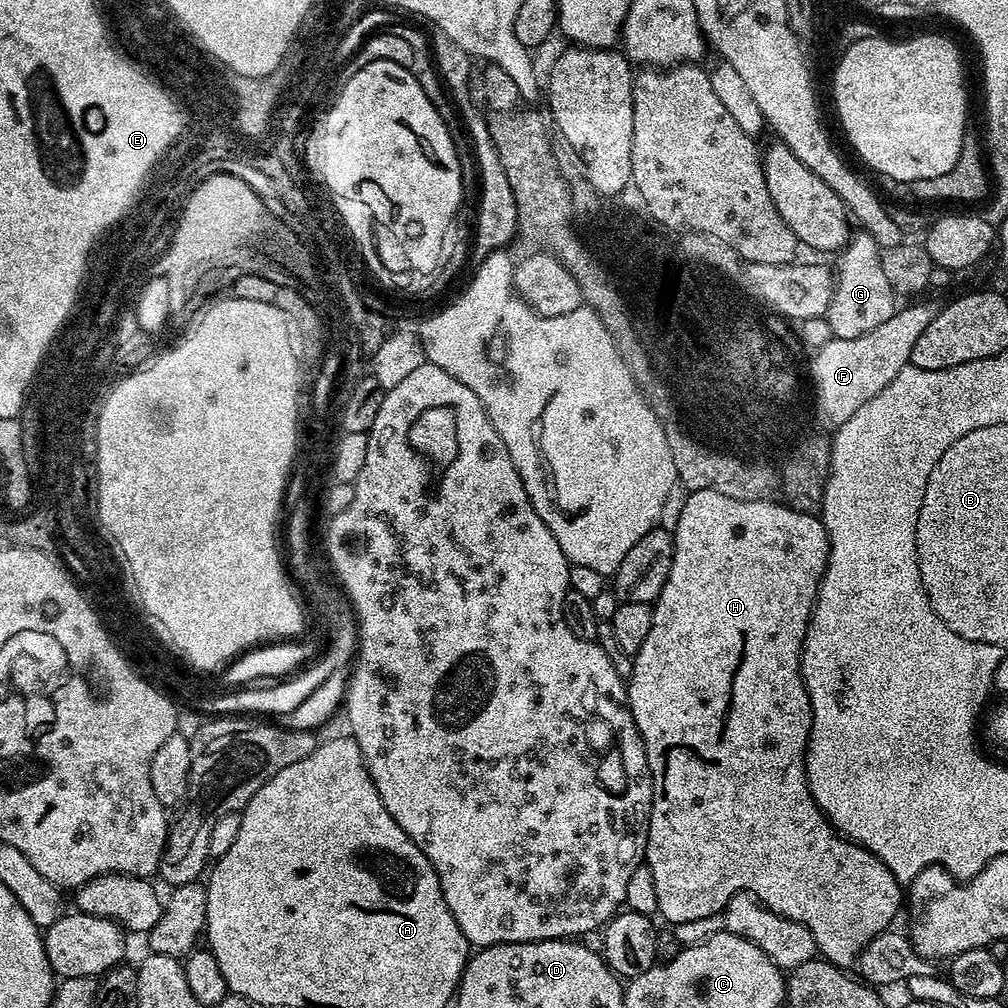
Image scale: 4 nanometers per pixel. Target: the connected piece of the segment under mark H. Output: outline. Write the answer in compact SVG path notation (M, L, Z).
M700 489L687 493L684 498L674 527L676 545L670 578L666 578L666 586L662 586L662 594L656 599L650 634L646 642L642 642L642 650L636 652L632 677L626 682L628 709L644 743L648 769L652 772L652 809L644 860L650 874L654 874L654 891L658 893L656 911L669 920L669 925L675 926L694 919L719 916L735 892L753 892L767 908L774 910L774 914L802 922L802 926L814 934L817 953L840 969L848 970L851 964L853 967L859 961L861 950L873 938L895 925L892 923L900 912L902 886L886 865L870 854L870 850L836 831L808 789L804 756L808 753L812 729L812 703L800 673L800 653L804 650L804 636L812 618L816 592L828 566L828 535L824 522L819 515L799 512L784 502L775 504L776 500L772 498L739 501L718 489Z

